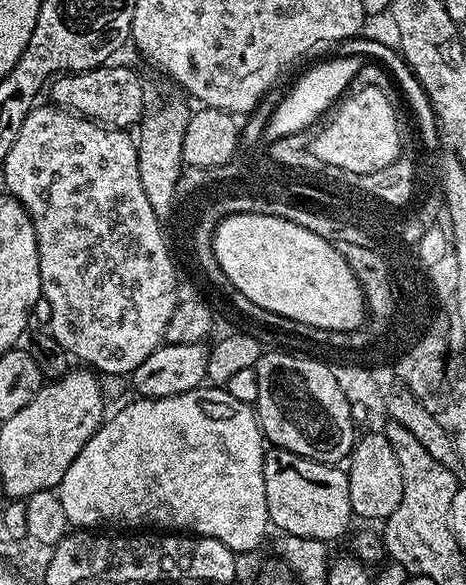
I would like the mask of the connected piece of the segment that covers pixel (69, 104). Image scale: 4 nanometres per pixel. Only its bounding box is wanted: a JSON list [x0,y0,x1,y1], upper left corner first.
[50,65,148,128]

